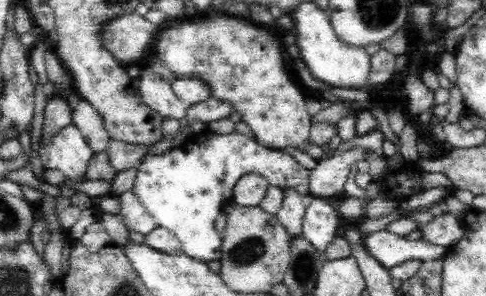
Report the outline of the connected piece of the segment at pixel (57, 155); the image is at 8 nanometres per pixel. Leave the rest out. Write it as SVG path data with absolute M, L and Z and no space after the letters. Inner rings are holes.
M74 124L67 125L49 140L40 137L38 155L44 169L57 169L66 179L79 180L86 175L93 154L90 144Z

